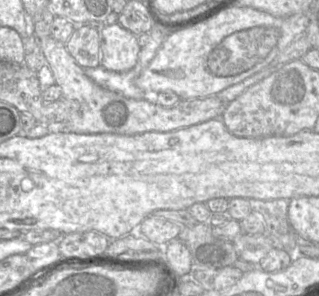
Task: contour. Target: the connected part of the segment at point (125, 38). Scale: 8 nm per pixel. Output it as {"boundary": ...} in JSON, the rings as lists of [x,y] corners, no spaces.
{"boundary":[[[116,21],[99,26],[100,66],[108,71],[123,73],[137,63],[141,48],[137,36]]]}

